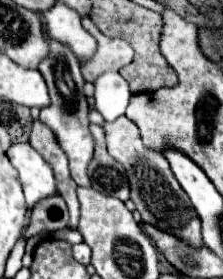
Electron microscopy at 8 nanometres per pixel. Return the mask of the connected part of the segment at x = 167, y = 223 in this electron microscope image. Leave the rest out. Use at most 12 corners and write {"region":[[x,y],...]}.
{"region":[[127,116],[105,122],[143,222],[203,248],[199,216],[167,158]]}

